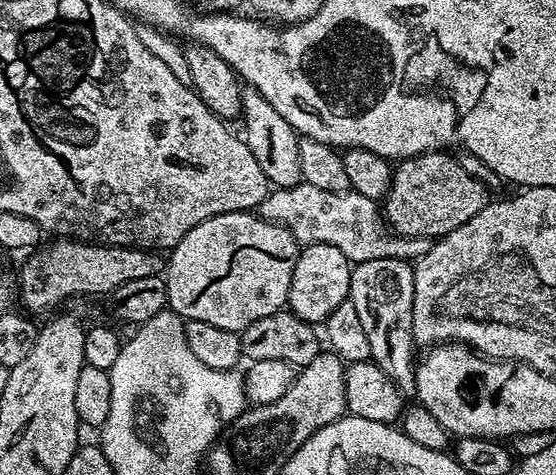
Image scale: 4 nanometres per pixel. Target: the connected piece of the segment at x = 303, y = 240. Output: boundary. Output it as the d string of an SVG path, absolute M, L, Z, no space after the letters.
M305 183L287 189L271 188L256 212L265 221L287 229L297 239L299 246L337 247L338 250L344 251L344 255L352 263L385 257L413 262L425 255L432 244L431 238L428 237L398 236L388 228L379 202L353 191L320 191L320 187L312 187Z

